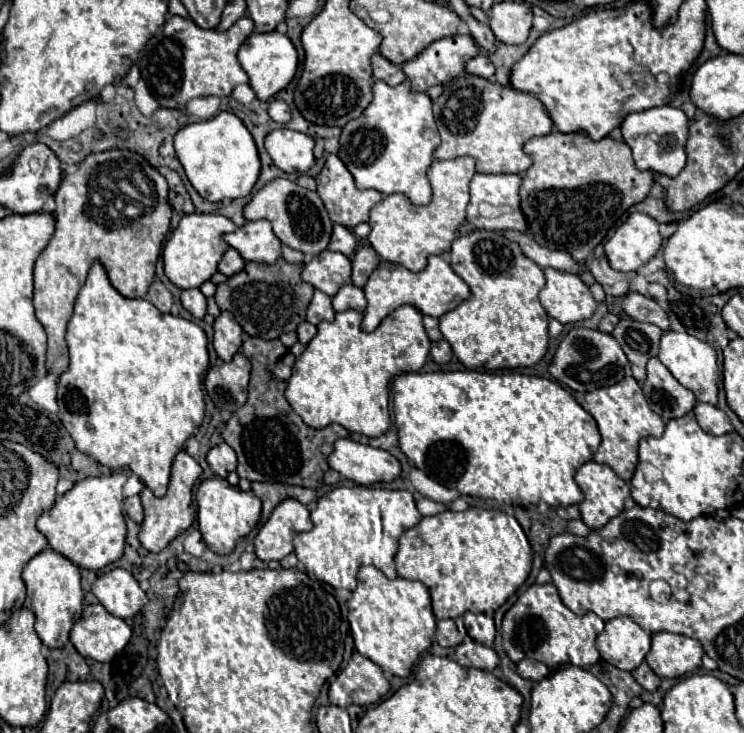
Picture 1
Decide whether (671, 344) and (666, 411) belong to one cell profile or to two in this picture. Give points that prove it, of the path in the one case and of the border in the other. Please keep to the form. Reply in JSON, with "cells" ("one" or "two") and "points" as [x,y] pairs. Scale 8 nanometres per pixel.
{"cells":"two","points":[[658,357],[660,362],[670,370],[672,376],[682,386],[685,386],[694,393],[697,402]]}

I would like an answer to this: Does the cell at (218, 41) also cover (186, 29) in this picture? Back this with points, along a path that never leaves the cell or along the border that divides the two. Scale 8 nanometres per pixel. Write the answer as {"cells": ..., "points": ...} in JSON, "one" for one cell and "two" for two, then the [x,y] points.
{"cells":"one","points":[[202,35]]}

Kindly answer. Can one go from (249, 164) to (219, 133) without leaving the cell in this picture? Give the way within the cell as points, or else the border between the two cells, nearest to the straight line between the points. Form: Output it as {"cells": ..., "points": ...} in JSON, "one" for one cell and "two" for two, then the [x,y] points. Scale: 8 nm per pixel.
{"cells":"one","points":[[230,147]]}

